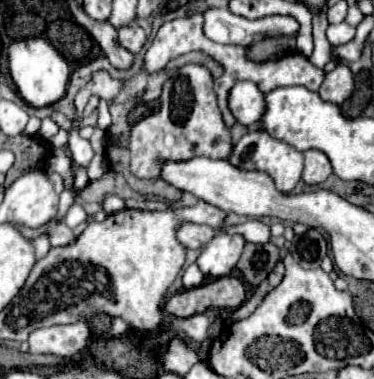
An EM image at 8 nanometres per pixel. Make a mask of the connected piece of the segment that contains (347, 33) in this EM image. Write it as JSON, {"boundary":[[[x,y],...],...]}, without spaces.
{"boundary":[[[347,21],[343,23],[337,23],[337,25],[329,25],[327,27],[327,39],[333,47],[339,47],[339,45],[345,45],[349,41],[355,39],[355,27],[349,25]]]}

